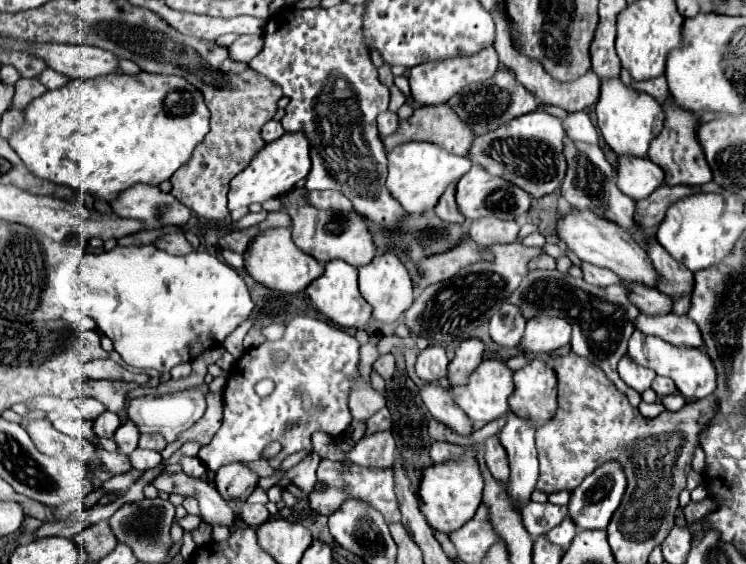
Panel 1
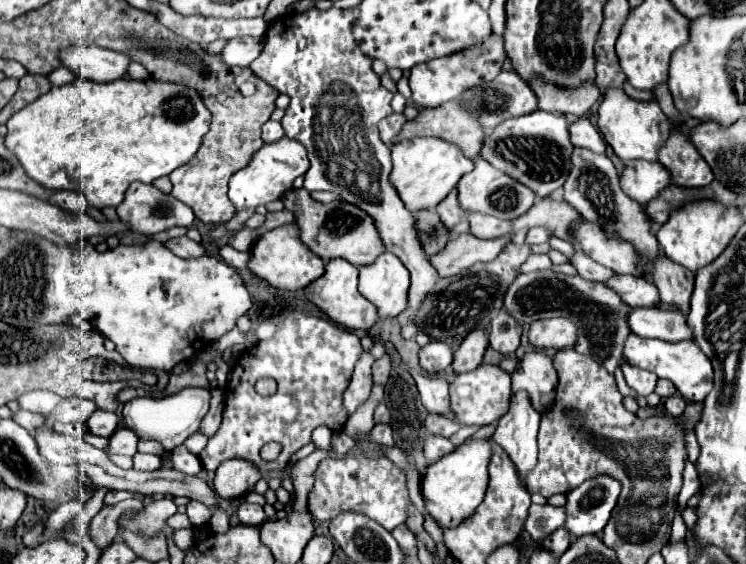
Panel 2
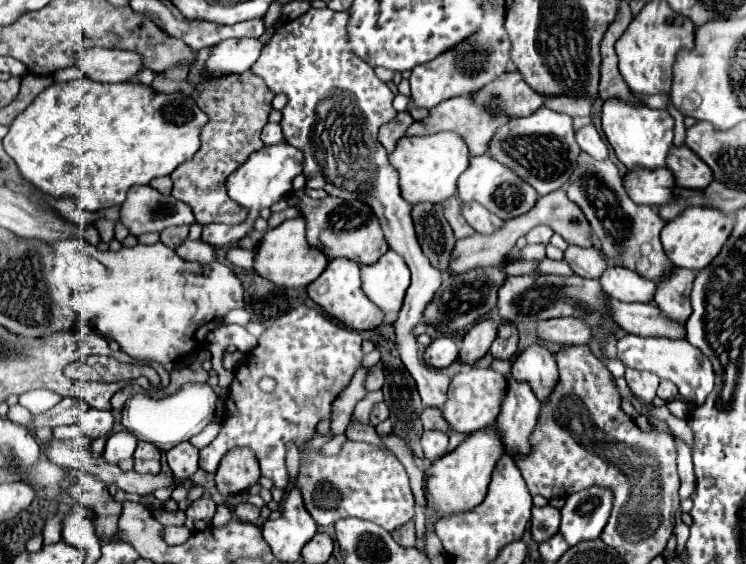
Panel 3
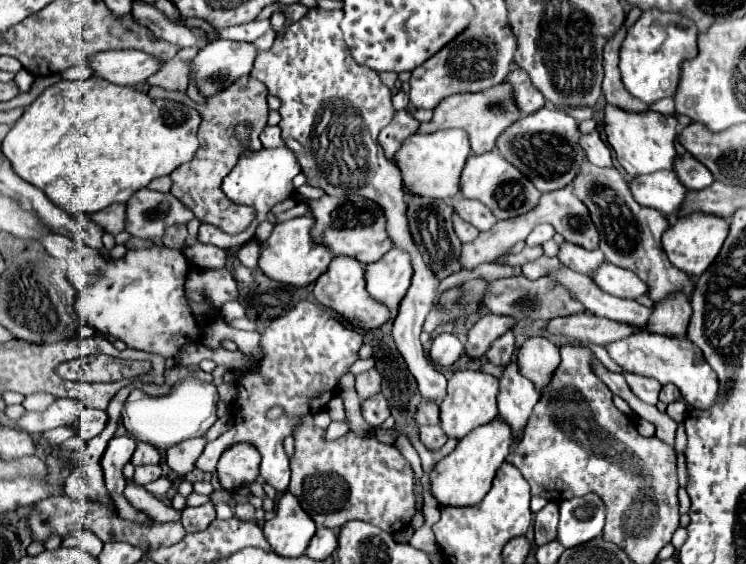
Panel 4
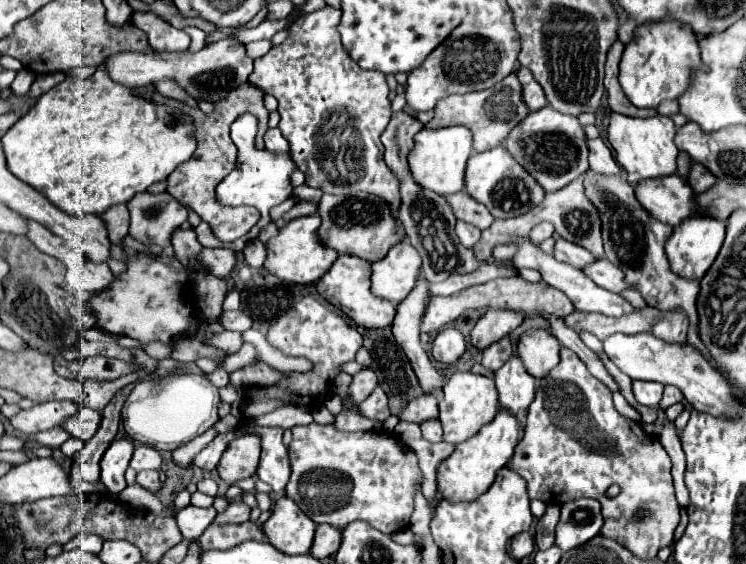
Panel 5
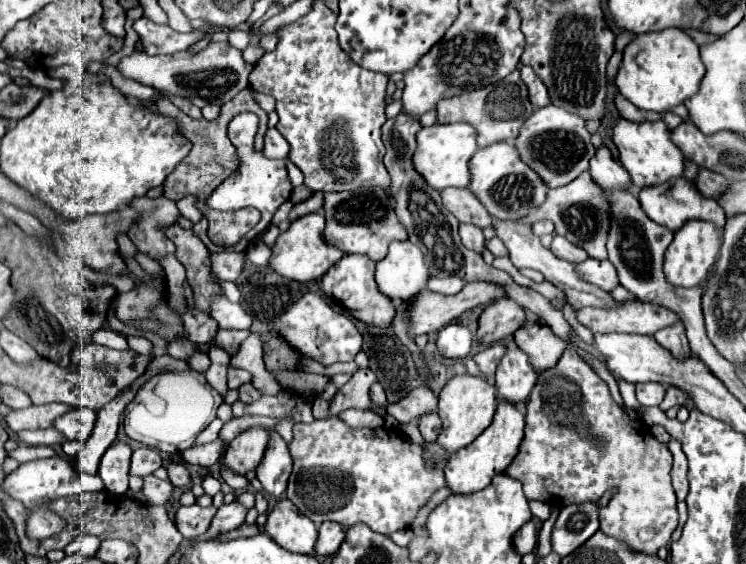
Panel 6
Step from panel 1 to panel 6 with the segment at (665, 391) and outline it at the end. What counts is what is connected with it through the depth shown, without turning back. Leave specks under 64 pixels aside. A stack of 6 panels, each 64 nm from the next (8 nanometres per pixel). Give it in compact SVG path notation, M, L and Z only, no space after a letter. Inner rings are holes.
M668 388L666 390L666 396L664 396L664 400L662 400L662 404L660 404L660 410L668 410L668 408L672 408L672 406L676 406L676 404L684 404L686 402L686 394L680 390L680 388Z

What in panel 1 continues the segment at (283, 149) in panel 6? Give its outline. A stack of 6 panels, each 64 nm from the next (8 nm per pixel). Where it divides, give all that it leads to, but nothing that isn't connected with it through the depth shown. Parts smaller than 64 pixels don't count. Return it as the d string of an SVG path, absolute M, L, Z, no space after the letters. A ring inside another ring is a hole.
M276 120L266 122L264 128L262 128L262 138L264 138L266 142L274 142L274 140L278 140L282 134L284 134L284 128L282 128L282 124L276 122Z

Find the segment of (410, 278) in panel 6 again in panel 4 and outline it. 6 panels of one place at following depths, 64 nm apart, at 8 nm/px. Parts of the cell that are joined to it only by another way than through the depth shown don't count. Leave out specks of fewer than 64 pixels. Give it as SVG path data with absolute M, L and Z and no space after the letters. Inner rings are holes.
M392 248L378 262L364 268L364 280L368 294L388 306L392 312L398 310L400 300L410 288L412 278L410 256L398 248Z

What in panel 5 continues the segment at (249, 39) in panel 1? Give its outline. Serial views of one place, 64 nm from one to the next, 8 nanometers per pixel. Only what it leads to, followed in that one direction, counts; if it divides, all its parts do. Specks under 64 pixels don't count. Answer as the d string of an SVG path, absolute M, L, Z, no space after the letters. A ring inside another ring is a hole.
M224 38L214 44L206 44L200 52L118 52L116 56L108 56L104 60L108 76L128 88L140 88L154 84L162 78L172 78L178 82L192 98L216 102L222 100L230 90L244 84L252 74L252 58L246 54L246 46Z

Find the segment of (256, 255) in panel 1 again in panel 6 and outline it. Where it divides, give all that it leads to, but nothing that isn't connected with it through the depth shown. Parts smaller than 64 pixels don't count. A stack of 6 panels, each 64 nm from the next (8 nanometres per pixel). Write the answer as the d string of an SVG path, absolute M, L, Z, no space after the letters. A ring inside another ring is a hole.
M320 212L290 222L288 230L276 238L268 266L274 268L274 272L278 272L280 276L296 282L310 282L322 278L344 256L338 248L334 248L324 240L322 232L324 232L324 214Z

